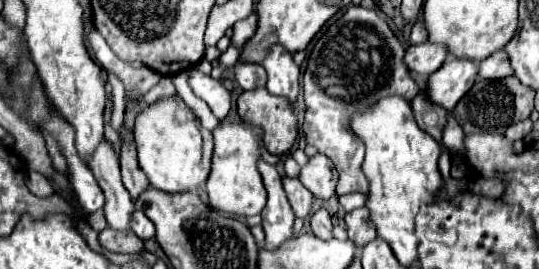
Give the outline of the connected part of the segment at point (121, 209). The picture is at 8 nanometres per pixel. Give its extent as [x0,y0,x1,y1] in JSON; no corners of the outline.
[87,138,135,230]

